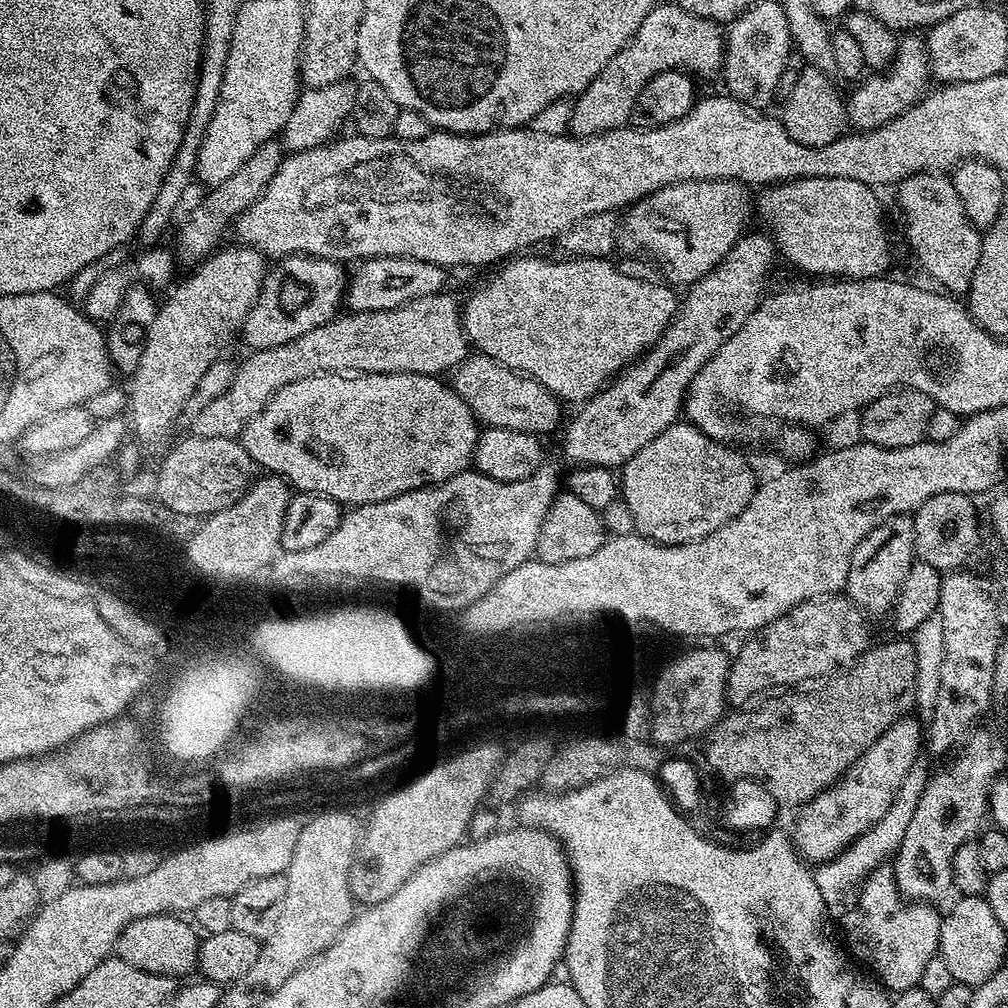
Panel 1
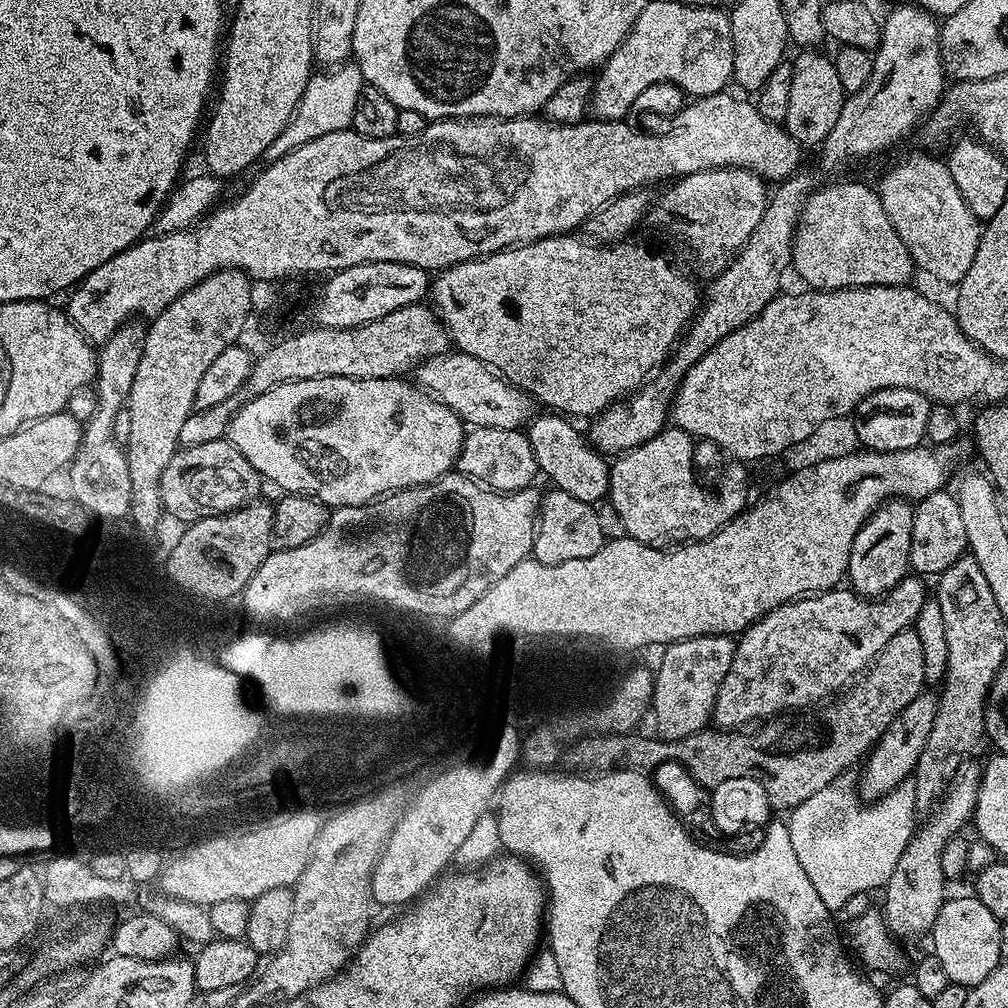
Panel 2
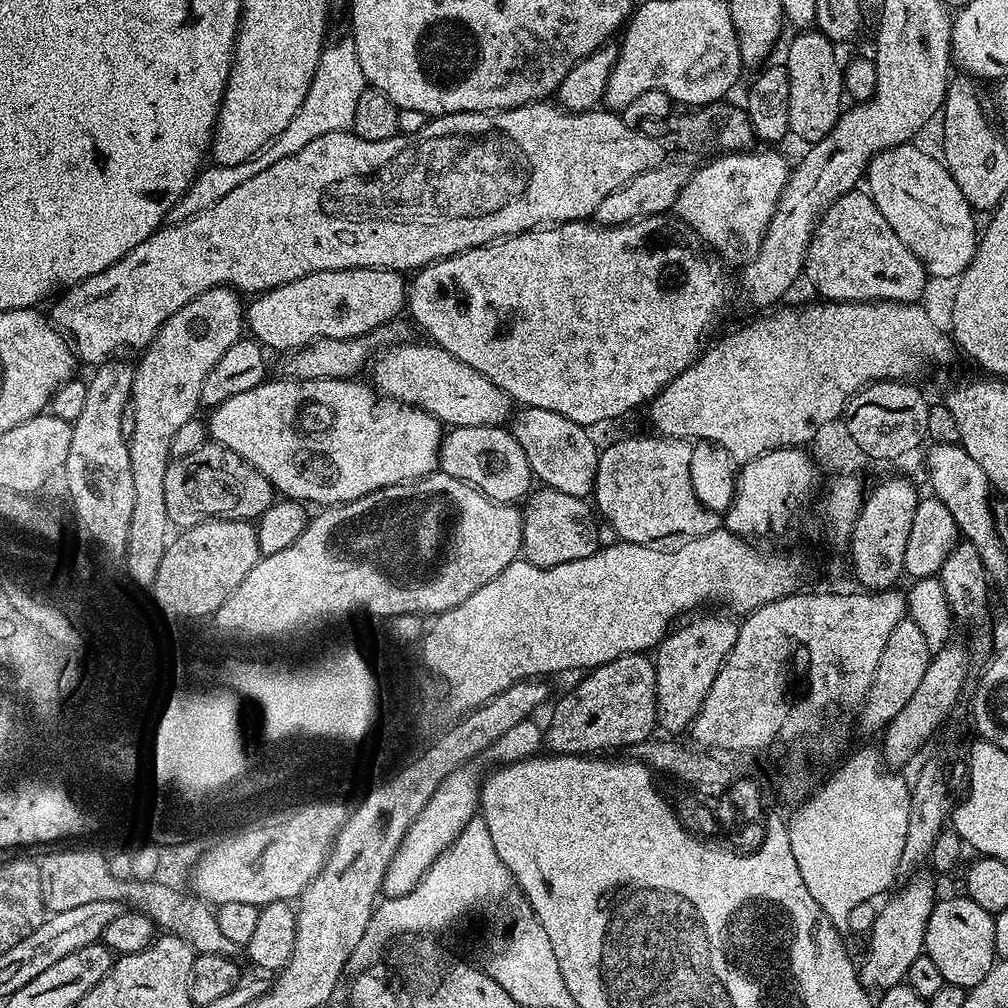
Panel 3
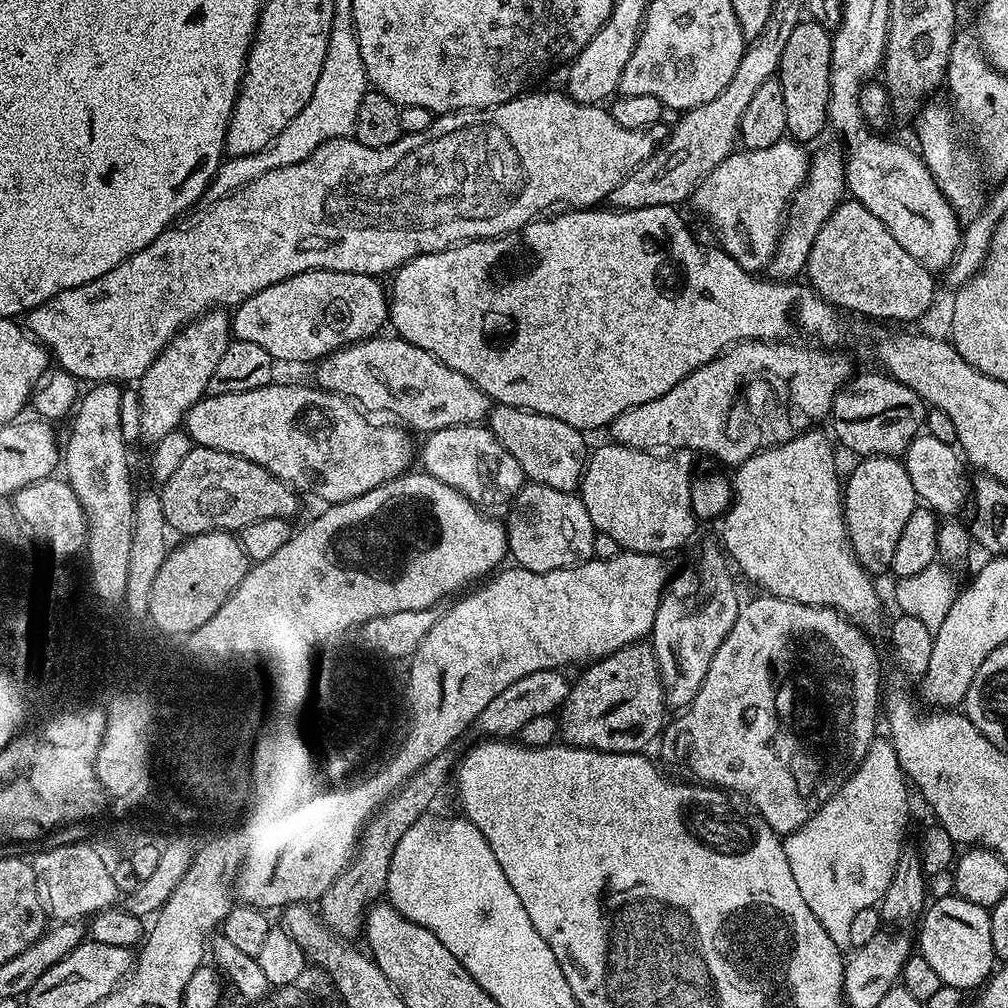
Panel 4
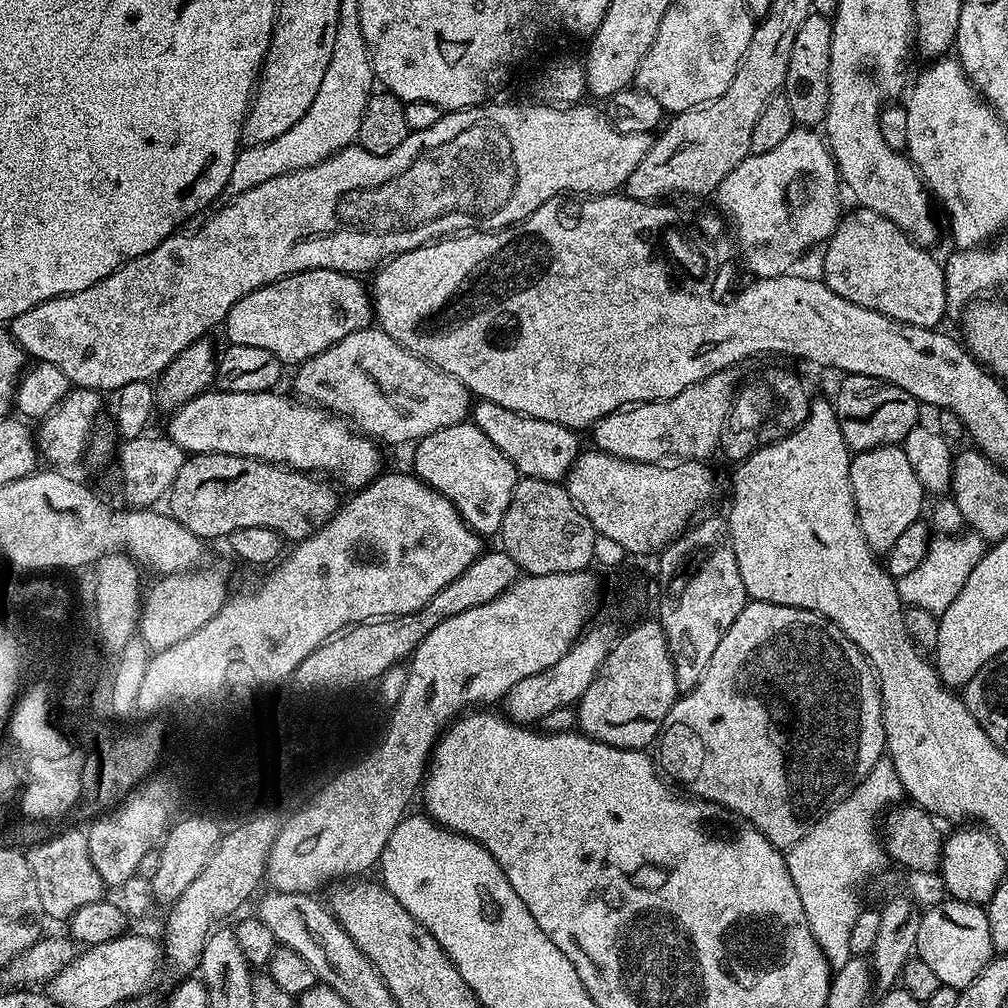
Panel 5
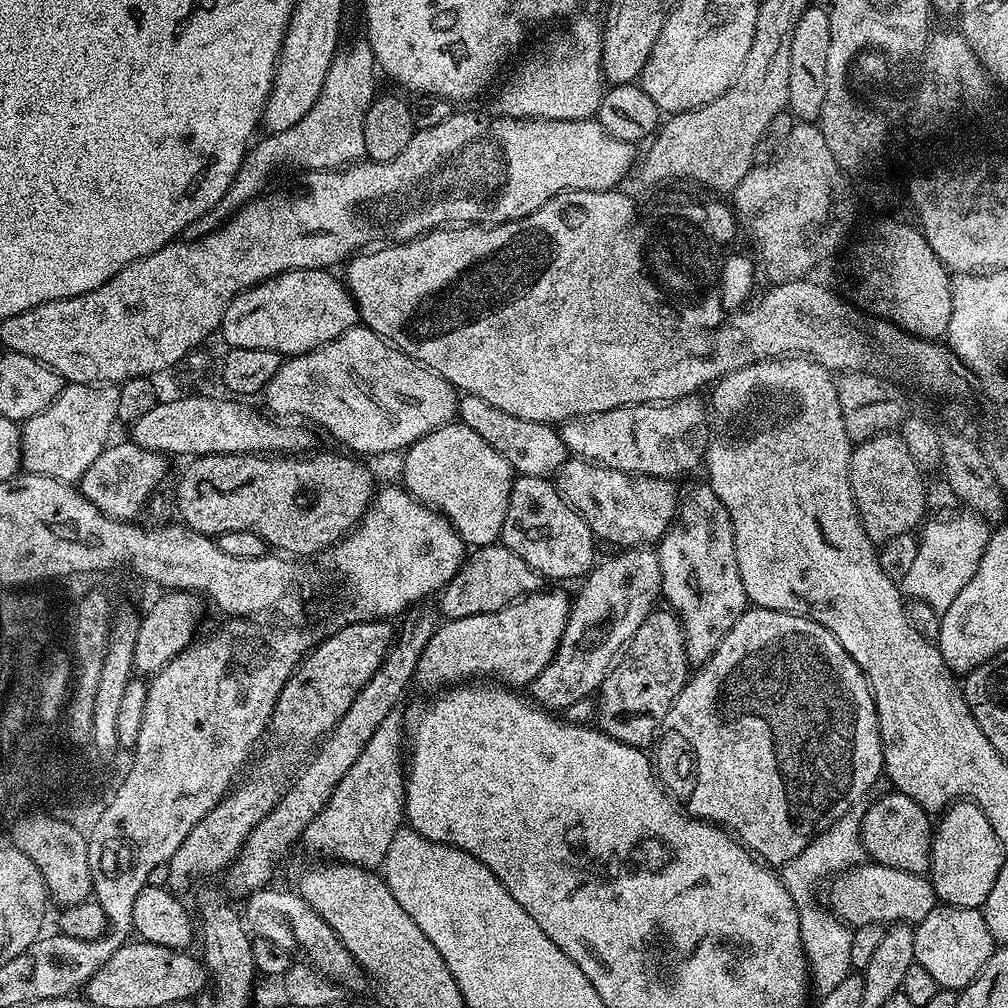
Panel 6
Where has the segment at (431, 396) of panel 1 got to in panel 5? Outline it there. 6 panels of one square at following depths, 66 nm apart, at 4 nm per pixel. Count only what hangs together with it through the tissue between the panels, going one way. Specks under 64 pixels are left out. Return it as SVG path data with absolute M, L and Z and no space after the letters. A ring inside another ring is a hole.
M207 390L169 415L172 417L168 420L166 435L188 454L221 452L249 456L268 464L295 468L297 472L323 474L337 485L352 488L348 490L365 488L381 475L381 449L377 441L357 434L344 417L327 408L297 402L291 395L279 396L278 393L276 390L254 394Z

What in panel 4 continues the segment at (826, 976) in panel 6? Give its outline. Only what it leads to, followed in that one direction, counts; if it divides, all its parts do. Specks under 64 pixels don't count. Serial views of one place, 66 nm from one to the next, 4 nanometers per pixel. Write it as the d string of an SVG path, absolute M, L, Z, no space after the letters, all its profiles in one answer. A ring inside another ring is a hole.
M873 750L866 754L852 777L798 831L783 837L786 858L790 862L790 870L794 870L794 882L798 882L802 898L806 898L806 906L814 910L814 918L822 922L826 934L830 934L842 950L850 945L850 921L854 914L879 905L895 876L895 868L902 857L900 843L904 840L904 827L908 824L908 792L910 784L898 762L898 754L891 750Z

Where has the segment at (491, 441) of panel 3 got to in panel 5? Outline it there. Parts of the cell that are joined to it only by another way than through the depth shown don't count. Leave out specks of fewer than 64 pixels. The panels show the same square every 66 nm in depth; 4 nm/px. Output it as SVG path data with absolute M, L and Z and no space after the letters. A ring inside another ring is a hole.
M465 422L446 426L415 445L415 475L423 484L438 490L458 510L462 519L475 530L477 536L495 537L502 526L506 506L514 494L518 479L516 467L478 430L475 424Z

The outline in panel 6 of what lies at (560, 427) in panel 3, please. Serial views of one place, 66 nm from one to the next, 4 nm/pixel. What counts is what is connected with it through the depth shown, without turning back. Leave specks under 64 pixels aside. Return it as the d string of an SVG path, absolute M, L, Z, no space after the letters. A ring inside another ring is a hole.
M461 395L458 400L458 420L459 423L470 426L478 438L490 442L490 446L494 446L494 450L498 450L498 454L510 462L513 473L521 476L555 477L556 472L570 458L568 447L553 425L514 418L514 414L506 414L506 410L490 406L486 398Z

